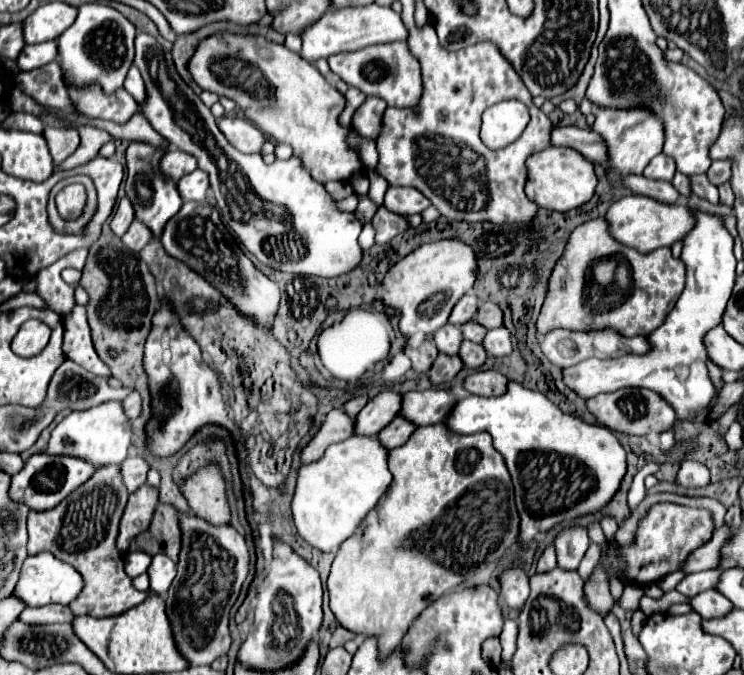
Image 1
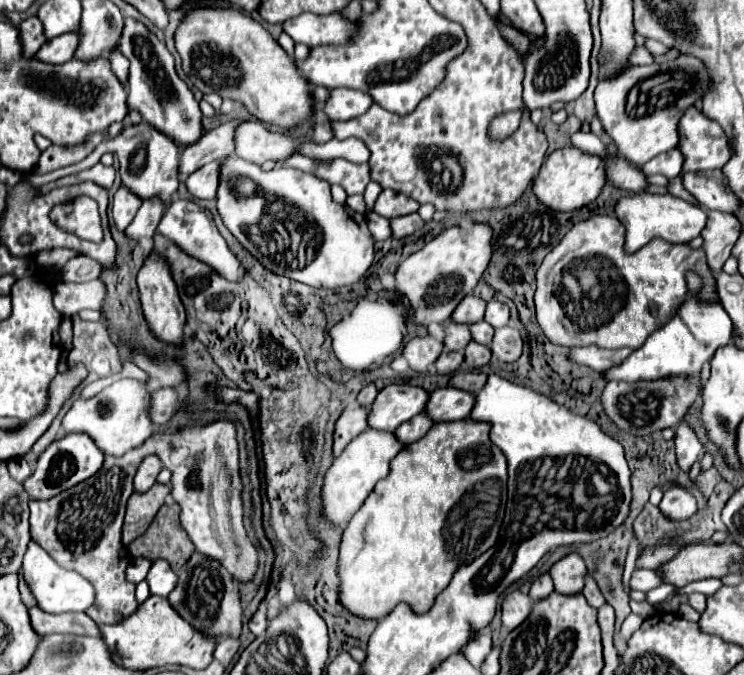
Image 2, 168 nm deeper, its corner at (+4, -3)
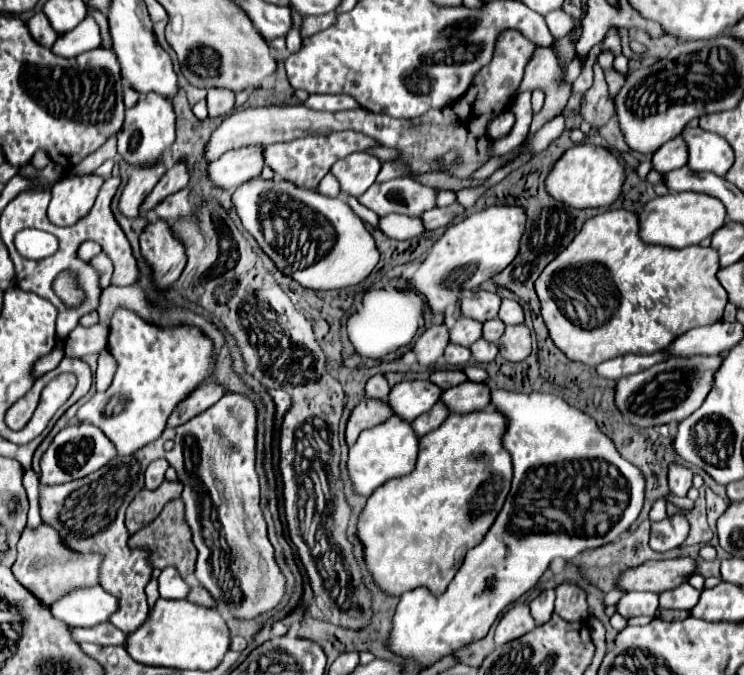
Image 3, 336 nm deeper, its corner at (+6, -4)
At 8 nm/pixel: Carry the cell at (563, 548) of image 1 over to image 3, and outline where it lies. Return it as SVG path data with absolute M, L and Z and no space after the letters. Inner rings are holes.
M562 582L556 588L556 614L560 614L564 620L570 622L574 620L586 622L590 616L586 592L574 582Z

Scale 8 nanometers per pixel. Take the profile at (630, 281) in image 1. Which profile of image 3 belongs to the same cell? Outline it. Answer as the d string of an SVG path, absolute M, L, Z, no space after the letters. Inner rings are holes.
M608 210L584 222L580 234L576 234L566 250L562 250L542 270L534 288L540 300L544 324L554 344L570 360L596 366L618 354L654 354L686 330L718 322L728 302L726 290L716 280L718 268L716 250L702 246L686 246L678 250L670 246L644 244L638 238L636 212Z

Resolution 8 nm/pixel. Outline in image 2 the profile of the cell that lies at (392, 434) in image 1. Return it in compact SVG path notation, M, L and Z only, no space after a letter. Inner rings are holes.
M420 413L418 417L402 423L402 425L394 431L394 435L396 435L402 443L408 445L408 443L414 443L414 441L422 439L422 437L430 431L432 425L434 425L434 421L432 421L426 413Z

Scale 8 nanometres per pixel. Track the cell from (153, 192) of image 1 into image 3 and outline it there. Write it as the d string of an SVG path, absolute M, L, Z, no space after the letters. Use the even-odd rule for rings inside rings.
M146 94L134 108L126 110L126 122L118 132L118 154L130 166L156 166L158 162L162 162L166 150L174 144L174 138L172 102L158 94Z

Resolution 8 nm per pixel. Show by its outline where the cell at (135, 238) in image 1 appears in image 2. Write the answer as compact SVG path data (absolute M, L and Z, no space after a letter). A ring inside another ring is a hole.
M150 197L142 201L142 207L138 209L134 221L126 227L126 235L134 237L136 241L142 237L152 237L156 233L158 221L162 219L164 211L166 211L166 203L160 197Z

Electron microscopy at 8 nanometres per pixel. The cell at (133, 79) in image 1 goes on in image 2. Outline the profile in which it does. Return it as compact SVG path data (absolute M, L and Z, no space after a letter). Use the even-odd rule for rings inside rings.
M114 49L110 53L110 63L112 63L112 69L116 73L116 77L126 83L128 81L128 59L120 53L120 49Z

